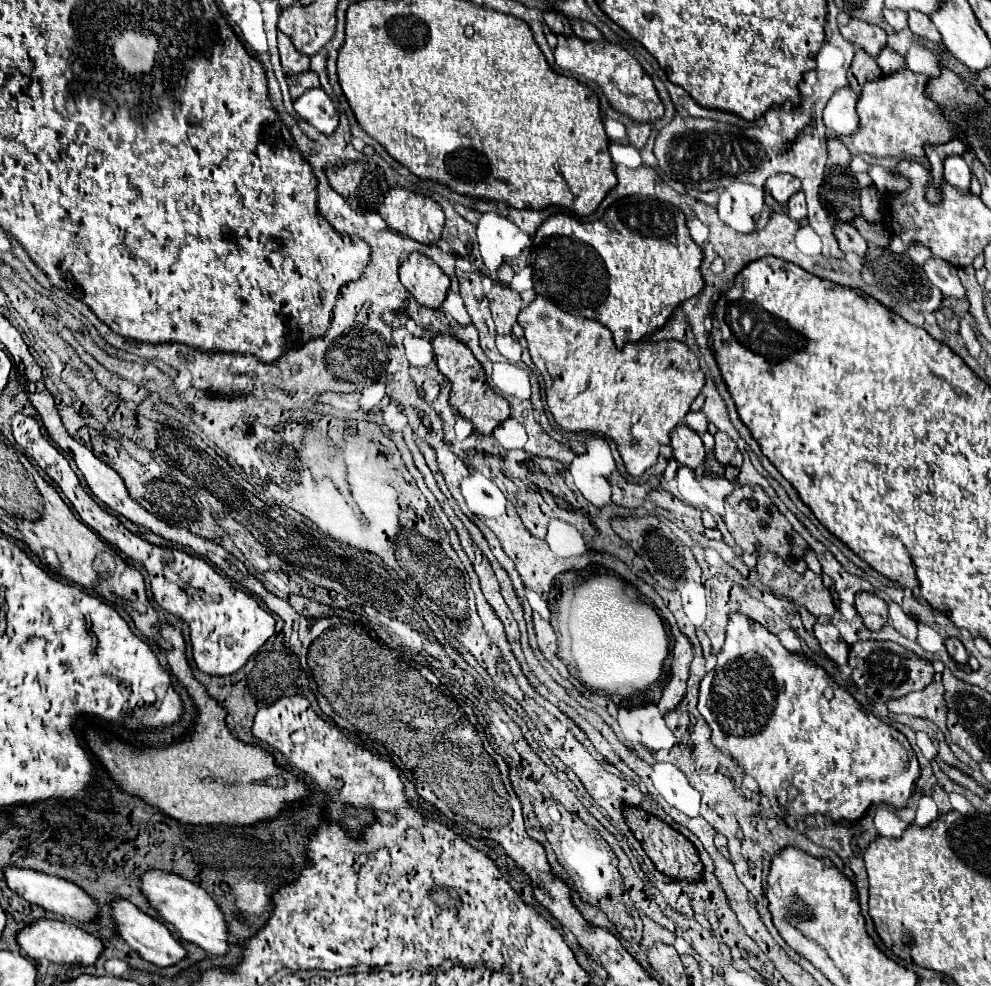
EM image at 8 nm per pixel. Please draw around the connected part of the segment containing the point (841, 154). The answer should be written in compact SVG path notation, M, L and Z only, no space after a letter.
M828 138L826 146L828 146L828 158L830 158L835 165L848 167L852 154L850 154L850 150L846 148L846 144L844 144L840 138Z

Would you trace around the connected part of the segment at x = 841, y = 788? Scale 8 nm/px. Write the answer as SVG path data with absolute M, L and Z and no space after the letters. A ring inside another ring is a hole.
M740 612L730 614L726 642L718 654L716 668L700 682L698 710L712 728L712 744L726 750L746 774L756 778L760 792L774 804L776 814L790 828L798 820L816 814L850 826L874 802L898 810L906 808L912 786L920 776L918 760L902 732L880 722L872 712L864 712L854 702L854 696L834 684L822 668L814 666L804 654L786 650L772 632Z

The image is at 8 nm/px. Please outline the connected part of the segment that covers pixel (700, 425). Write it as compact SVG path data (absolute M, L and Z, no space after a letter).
M688 412L686 418L684 418L684 424L688 428L692 428L694 432L698 432L698 434L704 434L706 428L708 428L708 420L702 412Z

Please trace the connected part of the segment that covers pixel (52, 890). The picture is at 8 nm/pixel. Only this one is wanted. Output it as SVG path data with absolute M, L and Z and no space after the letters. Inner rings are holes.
M6 866L4 878L6 878L8 888L12 888L16 894L20 894L30 904L38 904L50 912L70 916L80 922L90 922L98 916L98 906L92 902L92 898L82 888L78 888L76 884L72 884L68 880L62 880L58 876L50 876L50 874L32 870L32 868L18 868L18 866Z

